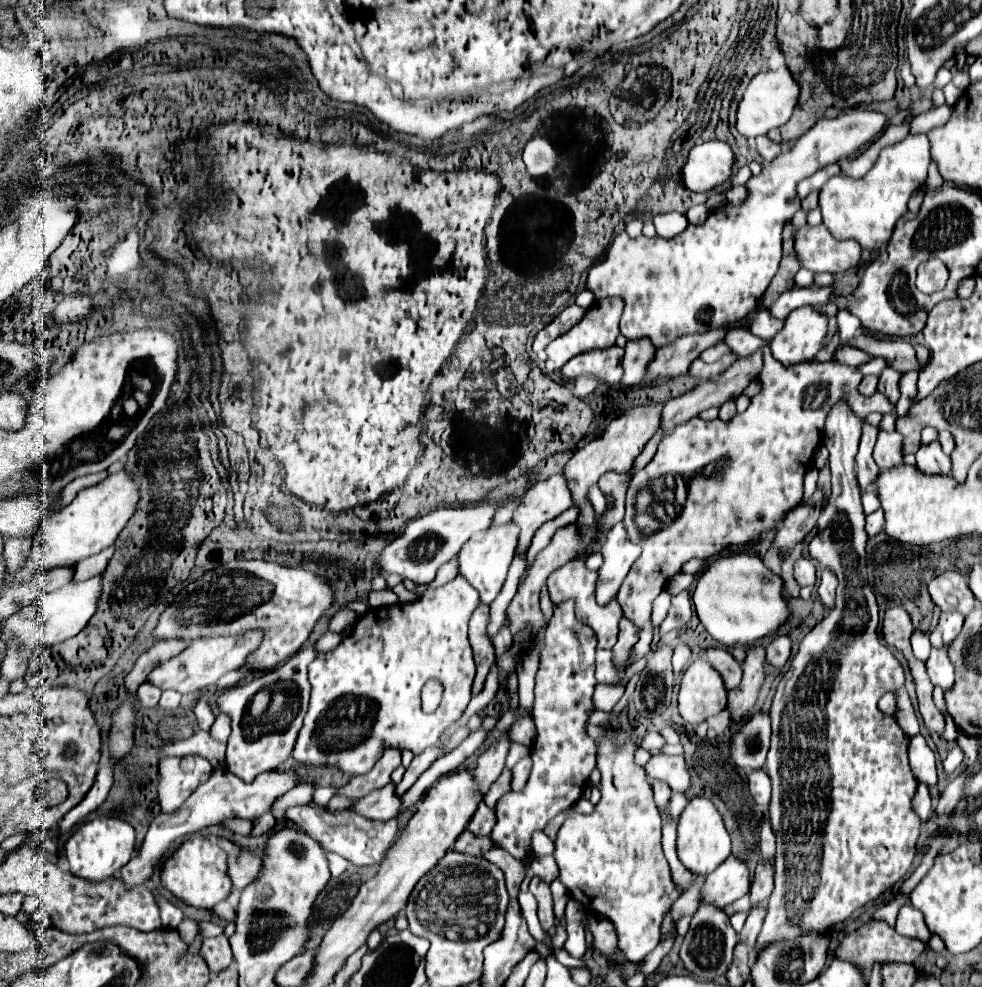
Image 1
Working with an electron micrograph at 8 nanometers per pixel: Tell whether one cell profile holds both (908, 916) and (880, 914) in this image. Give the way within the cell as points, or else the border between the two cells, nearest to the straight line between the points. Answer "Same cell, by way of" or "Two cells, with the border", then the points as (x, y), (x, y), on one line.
Two cells, with the border (893, 924), (896, 923), (898, 909), (903, 904), (909, 902)

